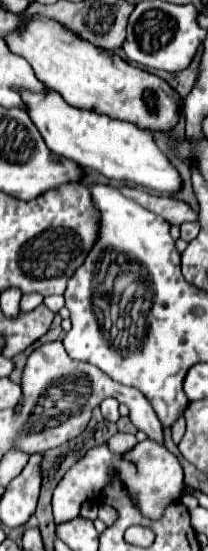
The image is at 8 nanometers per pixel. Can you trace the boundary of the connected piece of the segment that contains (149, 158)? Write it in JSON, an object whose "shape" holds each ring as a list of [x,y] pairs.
{"shape":[[[48,90],[46,96],[30,94],[30,92],[20,92],[20,94],[24,94],[28,104],[28,114],[36,124],[36,128],[40,130],[44,142],[58,156],[74,160],[80,166],[98,170],[106,178],[132,182],[158,194],[172,196],[184,190],[180,172],[170,162],[170,158],[156,146],[154,136],[150,132],[140,130],[130,122],[118,122],[100,116],[96,112],[74,108],[66,104],[58,92],[52,90]]]}

